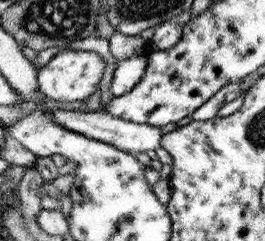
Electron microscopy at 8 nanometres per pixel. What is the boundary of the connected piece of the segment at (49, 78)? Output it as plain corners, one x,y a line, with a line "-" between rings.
64,50
52,56
47,64
37,70
37,86
43,96
54,101
80,101
92,95
100,83
100,76
104,69
102,57
93,51

